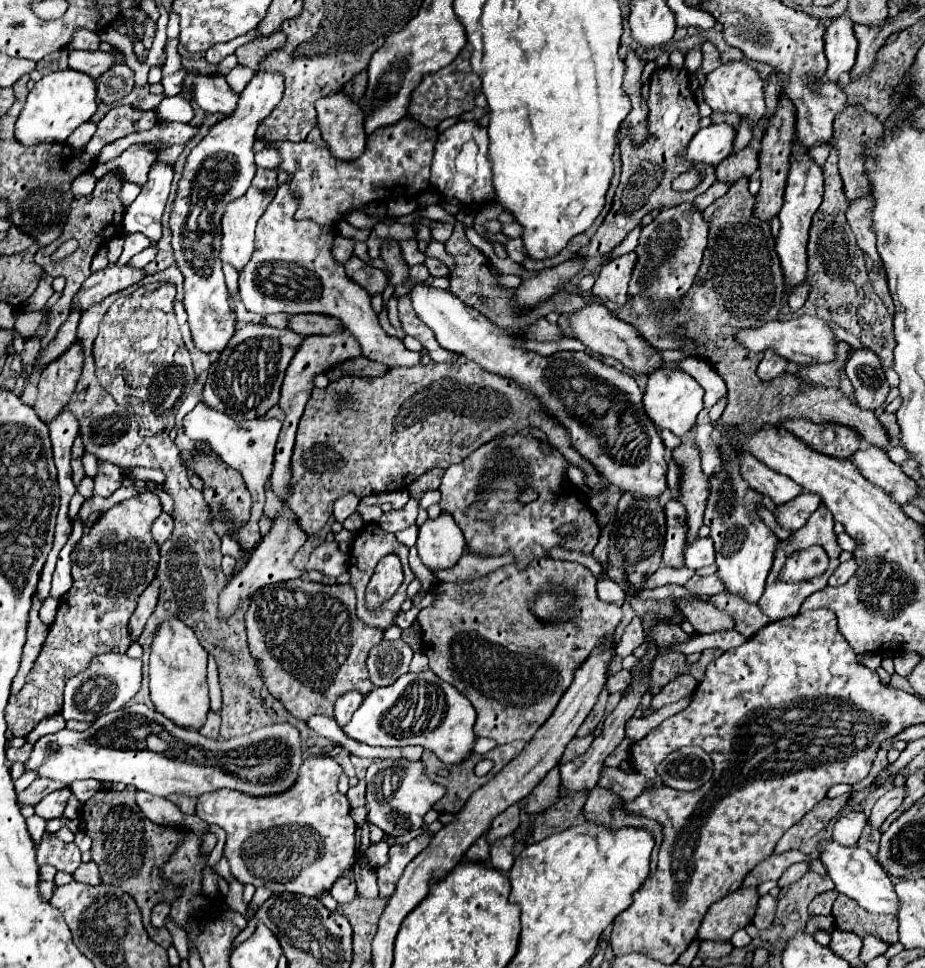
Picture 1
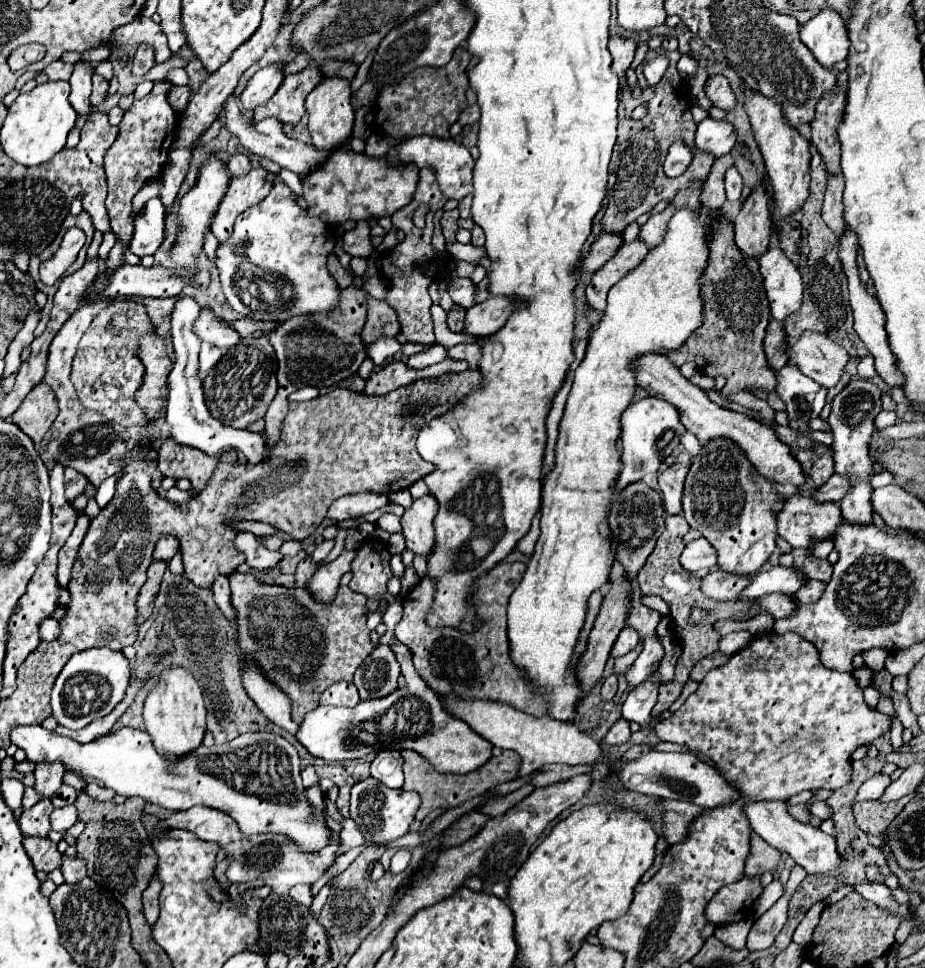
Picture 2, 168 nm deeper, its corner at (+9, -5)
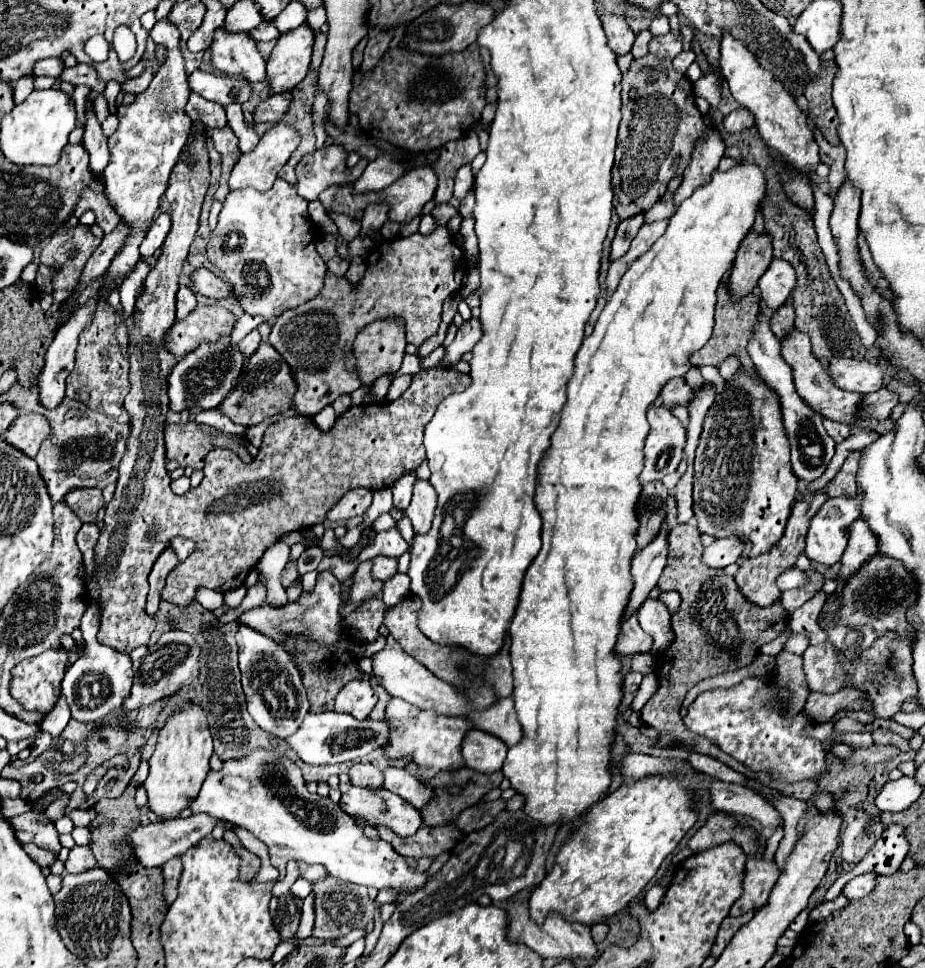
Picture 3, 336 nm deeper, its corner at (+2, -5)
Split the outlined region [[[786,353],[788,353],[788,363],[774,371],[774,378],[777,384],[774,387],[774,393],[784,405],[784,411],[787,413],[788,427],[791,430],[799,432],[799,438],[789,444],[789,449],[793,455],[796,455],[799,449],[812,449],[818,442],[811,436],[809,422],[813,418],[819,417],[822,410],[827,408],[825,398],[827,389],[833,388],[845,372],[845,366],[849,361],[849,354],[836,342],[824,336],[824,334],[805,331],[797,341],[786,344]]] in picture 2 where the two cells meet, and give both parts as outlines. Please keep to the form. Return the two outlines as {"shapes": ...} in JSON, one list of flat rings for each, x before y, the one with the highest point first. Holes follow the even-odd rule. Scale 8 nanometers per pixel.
{"shapes":[[[805,331,797,341,786,344,788,363,793,363,805,377,811,378,825,389,833,388,845,372,849,354,824,334]],[[787,363,777,371,774,371,774,378,777,382,774,387,774,393,777,393,778,398,781,398,784,405,784,411,787,413,788,418,788,427,799,432,799,438,788,445,789,449,793,455,796,455,799,449,812,449,818,441,810,434,812,429,809,426,809,422,813,418,819,417,822,410,827,408,825,398,828,390,818,385,811,378,805,377,793,363]]]}

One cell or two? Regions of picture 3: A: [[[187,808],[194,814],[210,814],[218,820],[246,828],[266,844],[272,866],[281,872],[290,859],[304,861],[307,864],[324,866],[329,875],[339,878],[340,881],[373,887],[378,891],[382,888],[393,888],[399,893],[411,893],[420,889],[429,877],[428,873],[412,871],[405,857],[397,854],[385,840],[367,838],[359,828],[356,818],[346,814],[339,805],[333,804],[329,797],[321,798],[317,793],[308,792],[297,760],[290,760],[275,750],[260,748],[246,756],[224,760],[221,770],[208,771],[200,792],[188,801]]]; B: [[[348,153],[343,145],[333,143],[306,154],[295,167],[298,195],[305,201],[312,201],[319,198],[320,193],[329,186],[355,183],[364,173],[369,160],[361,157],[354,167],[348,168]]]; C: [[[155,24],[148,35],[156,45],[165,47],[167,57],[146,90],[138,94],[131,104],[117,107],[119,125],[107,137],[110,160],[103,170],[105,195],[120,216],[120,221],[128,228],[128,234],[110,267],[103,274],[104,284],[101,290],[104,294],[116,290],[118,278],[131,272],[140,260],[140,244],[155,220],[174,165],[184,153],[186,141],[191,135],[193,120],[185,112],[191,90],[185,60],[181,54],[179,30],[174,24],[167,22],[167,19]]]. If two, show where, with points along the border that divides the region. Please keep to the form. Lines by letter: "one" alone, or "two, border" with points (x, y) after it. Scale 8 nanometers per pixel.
A: one
B: one
C: one

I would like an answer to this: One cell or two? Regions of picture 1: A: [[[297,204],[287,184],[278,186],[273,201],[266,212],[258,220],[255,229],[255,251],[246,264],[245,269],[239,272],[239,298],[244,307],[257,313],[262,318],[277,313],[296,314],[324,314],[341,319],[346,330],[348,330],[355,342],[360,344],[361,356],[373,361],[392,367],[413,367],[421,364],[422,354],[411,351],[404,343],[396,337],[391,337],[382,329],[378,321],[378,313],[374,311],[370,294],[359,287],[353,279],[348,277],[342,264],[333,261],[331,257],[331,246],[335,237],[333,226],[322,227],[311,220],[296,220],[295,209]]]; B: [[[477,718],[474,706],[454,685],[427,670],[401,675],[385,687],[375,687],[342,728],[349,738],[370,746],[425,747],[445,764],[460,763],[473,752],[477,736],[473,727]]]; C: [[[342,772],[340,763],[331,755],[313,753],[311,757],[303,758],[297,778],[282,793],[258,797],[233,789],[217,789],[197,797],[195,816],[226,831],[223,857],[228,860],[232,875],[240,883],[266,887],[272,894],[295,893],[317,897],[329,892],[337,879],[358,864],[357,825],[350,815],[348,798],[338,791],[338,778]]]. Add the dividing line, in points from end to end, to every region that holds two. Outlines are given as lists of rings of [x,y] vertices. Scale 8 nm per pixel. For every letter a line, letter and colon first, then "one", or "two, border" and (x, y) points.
A: one
B: one
C: one

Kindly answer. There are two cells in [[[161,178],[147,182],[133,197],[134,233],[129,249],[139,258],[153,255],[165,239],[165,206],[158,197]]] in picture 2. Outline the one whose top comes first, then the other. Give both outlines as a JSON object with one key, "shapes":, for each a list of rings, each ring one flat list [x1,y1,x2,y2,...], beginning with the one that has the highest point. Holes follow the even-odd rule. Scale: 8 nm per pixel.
{"shapes":[[[161,178,151,180,151,182,147,182,147,184,133,197,133,219,138,217,146,202,152,197,158,198,159,192,161,192,161,186,163,186,161,184]],[[152,197,134,219,134,233,129,249,139,258,153,255,165,239,165,206]]]}

